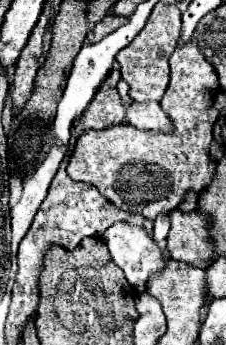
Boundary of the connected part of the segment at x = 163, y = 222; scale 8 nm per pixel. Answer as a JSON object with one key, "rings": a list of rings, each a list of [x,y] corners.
{"rings":[[[158,215],[156,219],[154,219],[154,241],[156,243],[160,243],[160,241],[164,241],[166,239],[166,235],[168,235],[168,231],[170,231],[170,217],[168,215]]]}

